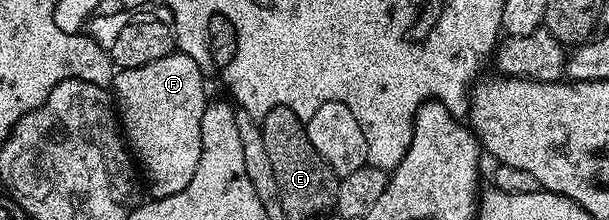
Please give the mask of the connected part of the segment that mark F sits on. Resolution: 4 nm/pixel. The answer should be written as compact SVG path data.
M174 51L142 67L121 69L110 86L127 148L141 166L148 168L153 198L178 195L194 179L202 155L204 73L190 54L180 52Z

